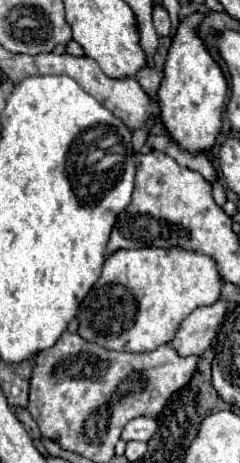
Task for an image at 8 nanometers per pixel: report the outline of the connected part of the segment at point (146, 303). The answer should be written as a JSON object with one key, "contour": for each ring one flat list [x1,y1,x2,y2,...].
{"contour":[[144,247,144,249,120,249,106,259,100,279,80,305,80,329,78,335,86,341,98,343,114,351,154,351,156,347,170,343,180,323,202,305,212,305,220,299,222,277,216,271,216,261,196,251,184,251,180,247]]}

